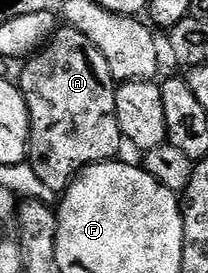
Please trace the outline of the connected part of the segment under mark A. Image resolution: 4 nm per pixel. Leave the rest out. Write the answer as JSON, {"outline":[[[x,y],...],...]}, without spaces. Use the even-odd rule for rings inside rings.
{"outline":[[[60,26],[47,40],[45,46],[36,51],[22,64],[23,72],[17,78],[17,86],[25,97],[31,122],[31,140],[27,146],[27,158],[33,173],[41,177],[42,183],[49,185],[56,193],[62,193],[71,185],[72,179],[85,167],[94,163],[114,160],[119,146],[125,140],[117,121],[117,81],[109,69],[109,61],[85,33],[76,27]]]}

